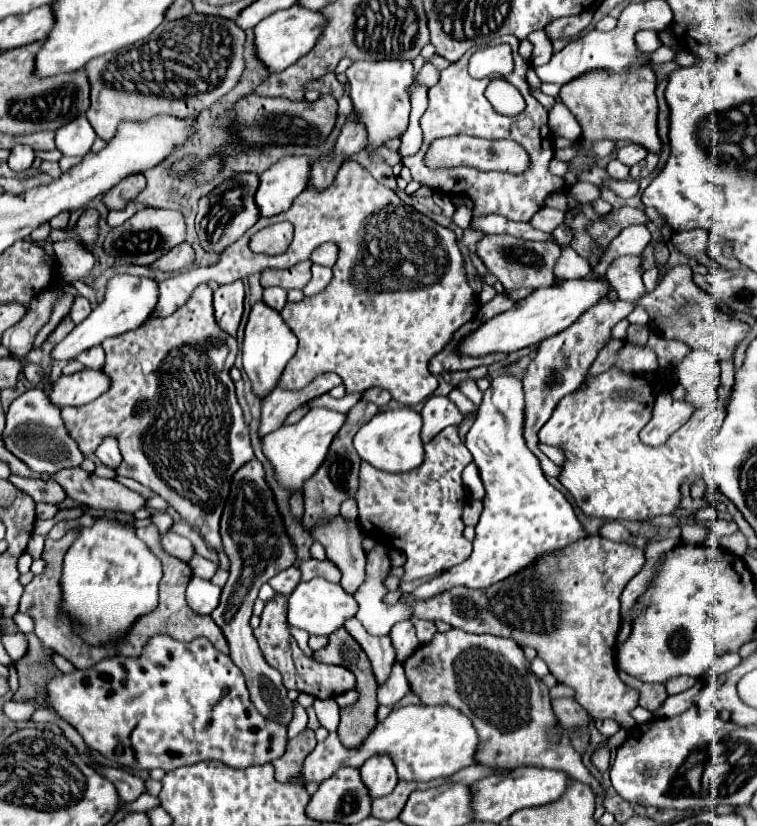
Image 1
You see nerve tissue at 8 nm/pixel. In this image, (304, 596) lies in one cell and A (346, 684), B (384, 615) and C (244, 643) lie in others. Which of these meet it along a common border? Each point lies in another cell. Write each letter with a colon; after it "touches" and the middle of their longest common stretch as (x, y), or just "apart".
A: touches (286, 611)
B: touches (357, 605)
C: apart

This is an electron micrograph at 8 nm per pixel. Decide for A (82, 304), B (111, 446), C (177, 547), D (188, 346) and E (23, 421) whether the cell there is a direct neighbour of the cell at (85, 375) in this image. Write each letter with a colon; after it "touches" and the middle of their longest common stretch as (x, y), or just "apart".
A: apart
B: apart
C: apart
D: touches (97, 396)
E: touches (53, 402)

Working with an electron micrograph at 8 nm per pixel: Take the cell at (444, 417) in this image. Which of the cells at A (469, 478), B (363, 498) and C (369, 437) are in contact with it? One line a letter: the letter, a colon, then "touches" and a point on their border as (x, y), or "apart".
A: apart
B: touches (440, 431)
C: touches (421, 428)

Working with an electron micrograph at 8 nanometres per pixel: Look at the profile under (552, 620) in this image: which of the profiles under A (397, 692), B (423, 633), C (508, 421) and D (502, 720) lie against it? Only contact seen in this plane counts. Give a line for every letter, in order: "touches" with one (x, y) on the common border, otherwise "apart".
A: apart
B: touches (424, 619)
C: touches (502, 579)
D: touches (487, 633)

